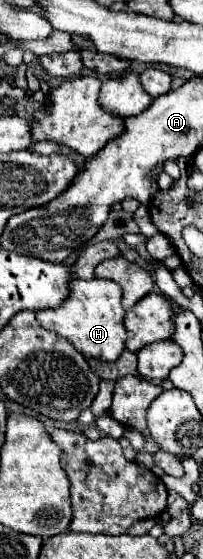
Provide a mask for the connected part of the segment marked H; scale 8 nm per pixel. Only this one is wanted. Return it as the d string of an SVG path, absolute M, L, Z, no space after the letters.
M75 278L71 282L71 294L67 302L63 302L63 306L59 308L37 310L35 312L37 322L43 328L53 330L59 336L67 338L87 358L115 362L125 350L125 340L127 340L127 330L123 326L125 310L121 306L121 296L123 296L123 290L115 282L107 282L99 278L93 278L93 280Z

